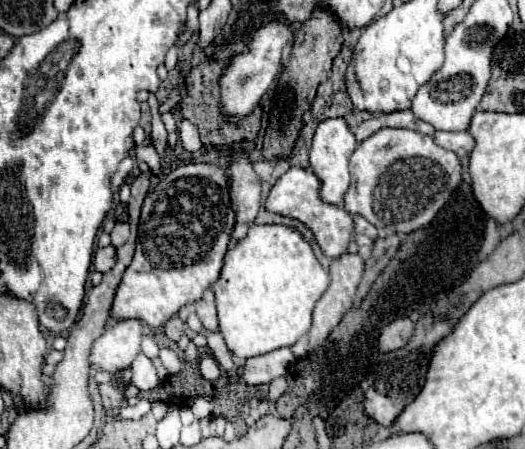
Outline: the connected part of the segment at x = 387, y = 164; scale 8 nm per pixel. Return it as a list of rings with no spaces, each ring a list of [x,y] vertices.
[[[382,128],[376,134],[368,136],[364,142],[360,142],[350,158],[350,176],[352,184],[344,196],[344,210],[350,214],[364,216],[370,224],[378,228],[390,226],[394,232],[404,234],[428,226],[436,212],[446,204],[450,194],[462,182],[460,160],[454,152],[436,146],[430,136],[404,128]]]

